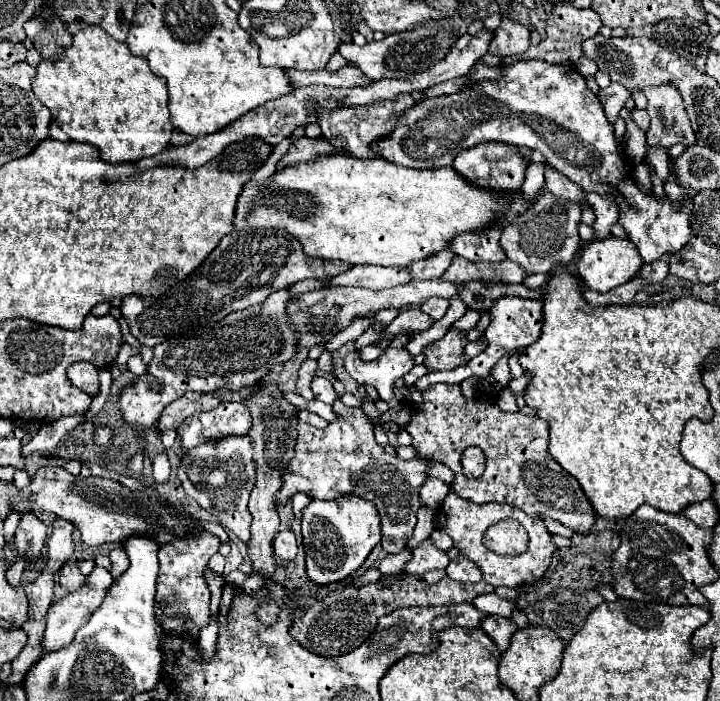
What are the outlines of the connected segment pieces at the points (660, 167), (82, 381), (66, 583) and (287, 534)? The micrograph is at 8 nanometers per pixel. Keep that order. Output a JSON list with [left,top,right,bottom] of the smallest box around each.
[[647,146,669,184],[67,362,99,396],[59,562,85,592],[273,530,297,560]]

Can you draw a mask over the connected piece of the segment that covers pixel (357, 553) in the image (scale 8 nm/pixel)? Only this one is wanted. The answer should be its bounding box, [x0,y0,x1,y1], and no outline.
[303,496,381,586]

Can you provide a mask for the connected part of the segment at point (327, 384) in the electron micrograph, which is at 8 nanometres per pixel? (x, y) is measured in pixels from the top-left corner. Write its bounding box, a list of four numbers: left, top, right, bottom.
[311,376,337,404]

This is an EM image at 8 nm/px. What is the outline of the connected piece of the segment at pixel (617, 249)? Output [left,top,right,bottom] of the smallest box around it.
[575,238,643,292]

